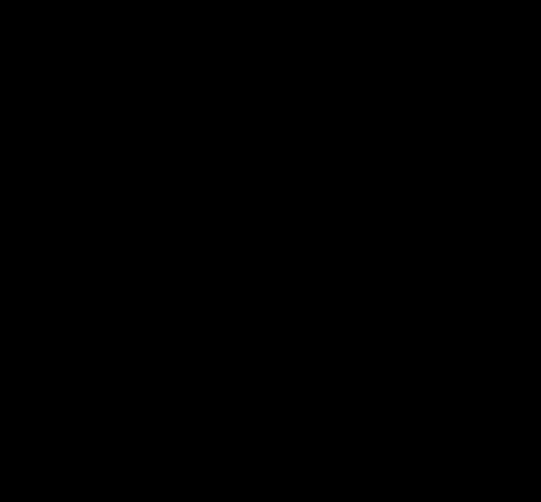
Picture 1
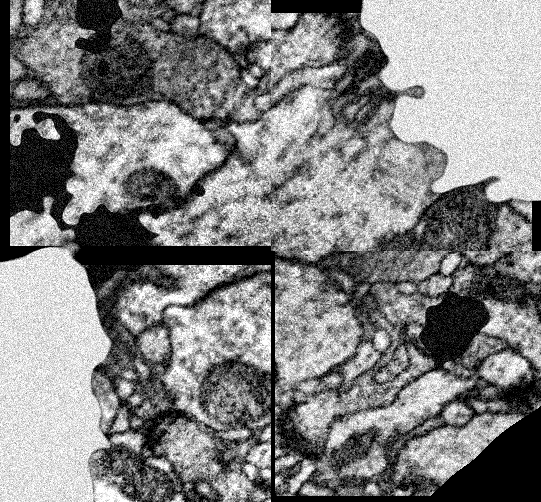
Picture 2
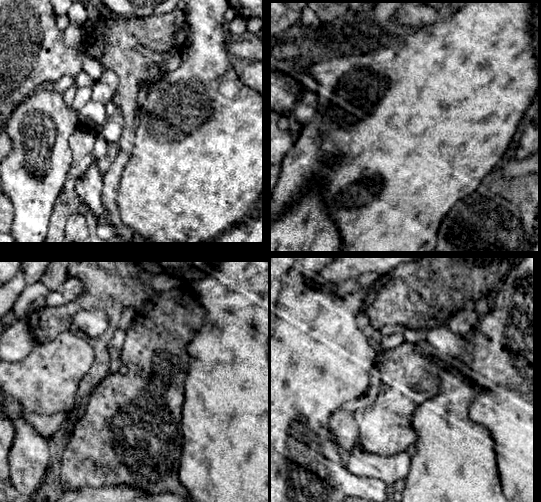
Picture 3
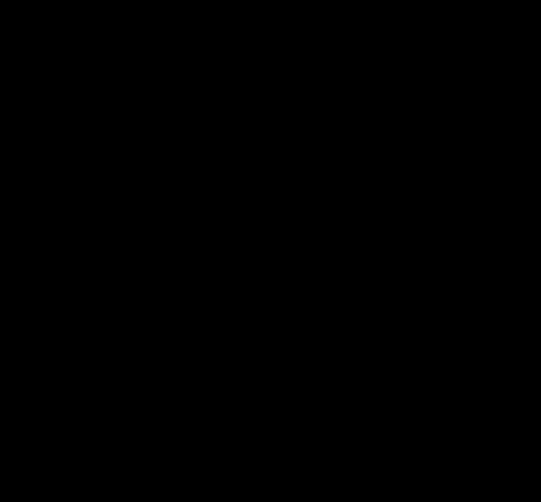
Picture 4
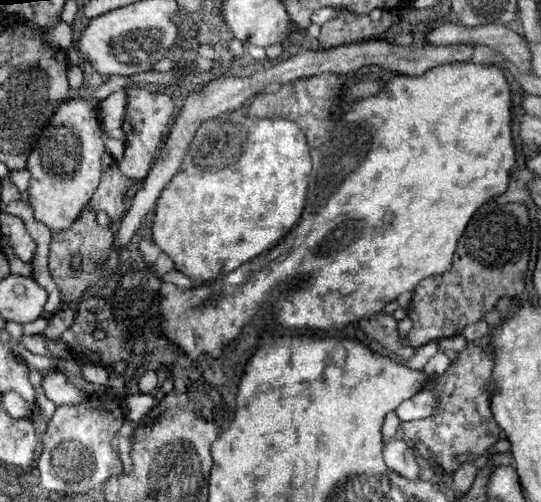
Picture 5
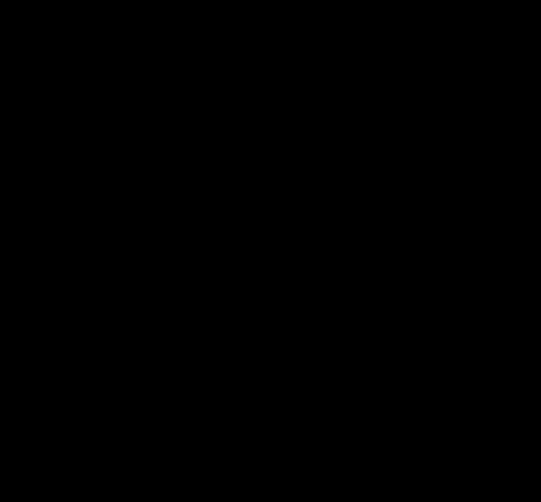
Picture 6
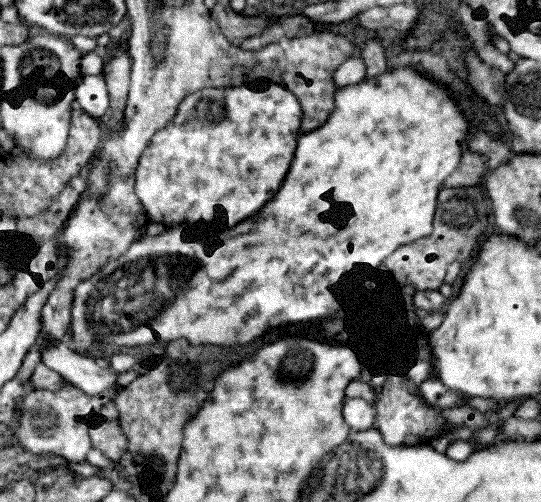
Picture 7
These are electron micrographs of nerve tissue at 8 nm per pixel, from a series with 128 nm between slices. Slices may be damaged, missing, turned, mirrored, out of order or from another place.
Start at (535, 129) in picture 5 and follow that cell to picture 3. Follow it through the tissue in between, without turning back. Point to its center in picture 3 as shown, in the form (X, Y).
(531, 141)

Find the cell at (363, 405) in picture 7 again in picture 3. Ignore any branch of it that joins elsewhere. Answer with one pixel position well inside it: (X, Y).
(389, 469)

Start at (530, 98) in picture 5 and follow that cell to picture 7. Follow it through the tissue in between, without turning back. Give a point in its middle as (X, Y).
(477, 29)

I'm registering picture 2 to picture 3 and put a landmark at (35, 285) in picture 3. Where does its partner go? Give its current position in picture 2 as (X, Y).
(444, 383)

